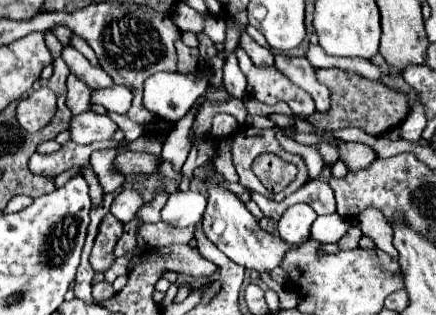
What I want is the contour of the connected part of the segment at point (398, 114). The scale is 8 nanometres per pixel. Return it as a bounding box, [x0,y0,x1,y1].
[310,69,408,135]

